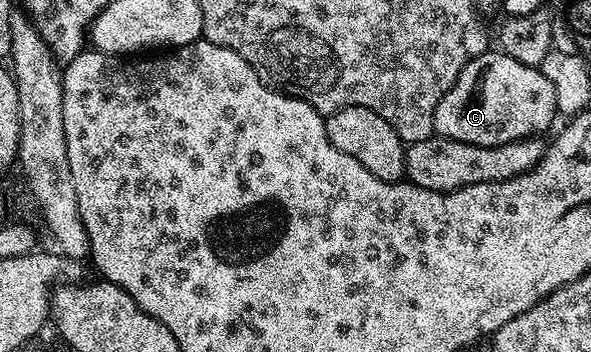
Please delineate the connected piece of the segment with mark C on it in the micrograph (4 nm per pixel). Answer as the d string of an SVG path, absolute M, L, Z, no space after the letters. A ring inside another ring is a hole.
M502 51L476 56L458 74L434 110L434 133L474 146L502 146L506 142L539 137L558 116L556 87L540 68L514 62Z

